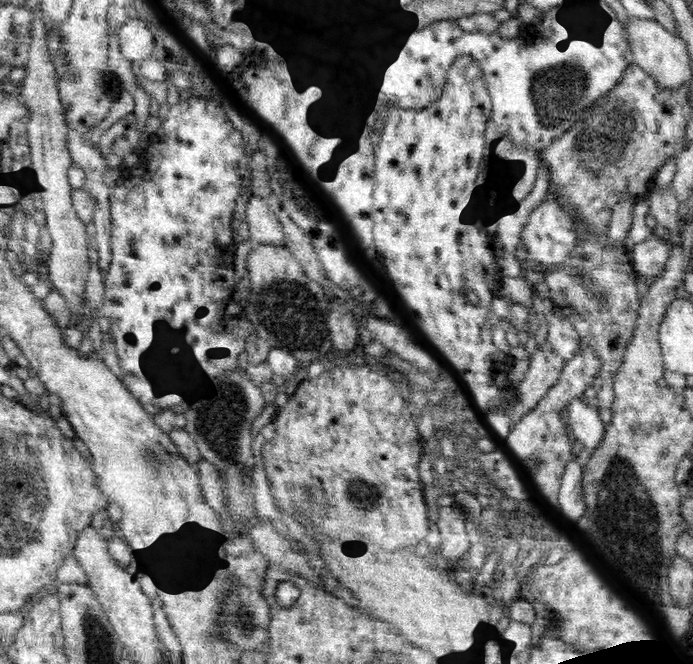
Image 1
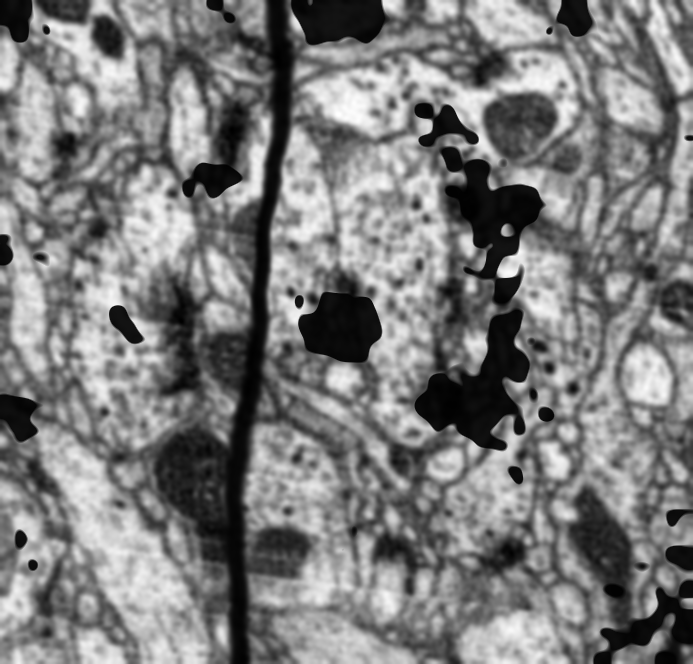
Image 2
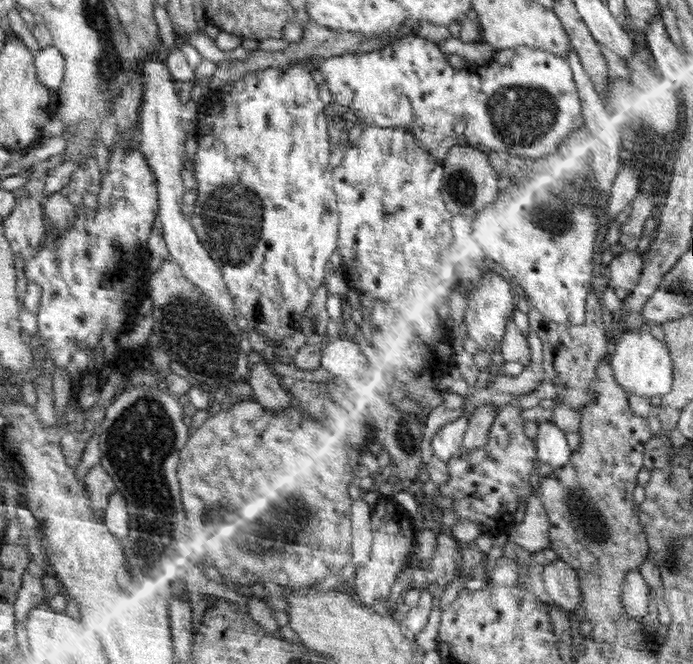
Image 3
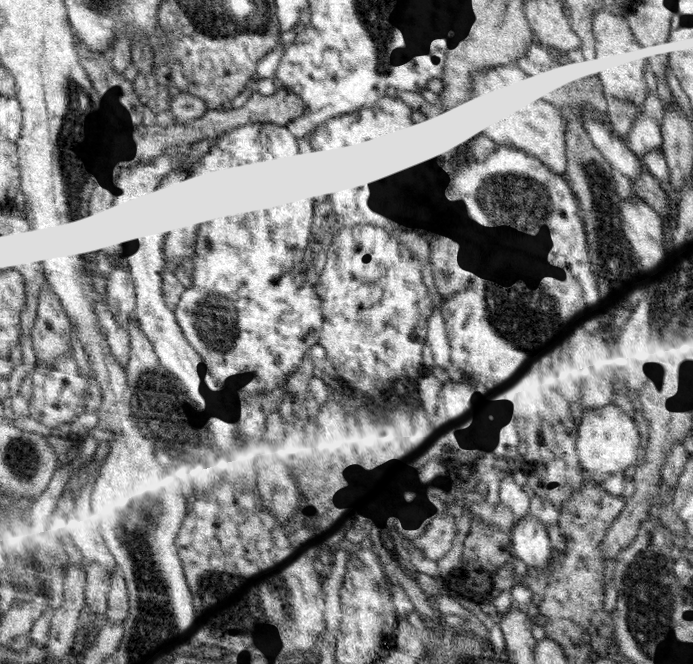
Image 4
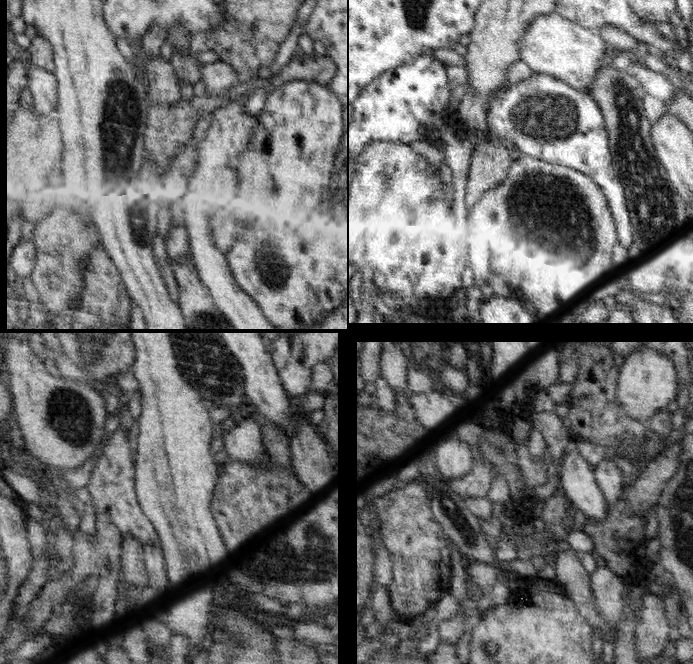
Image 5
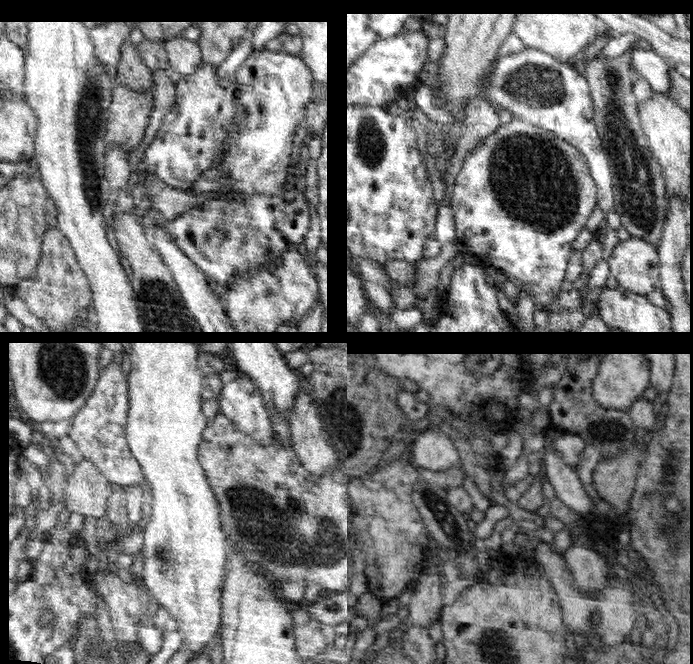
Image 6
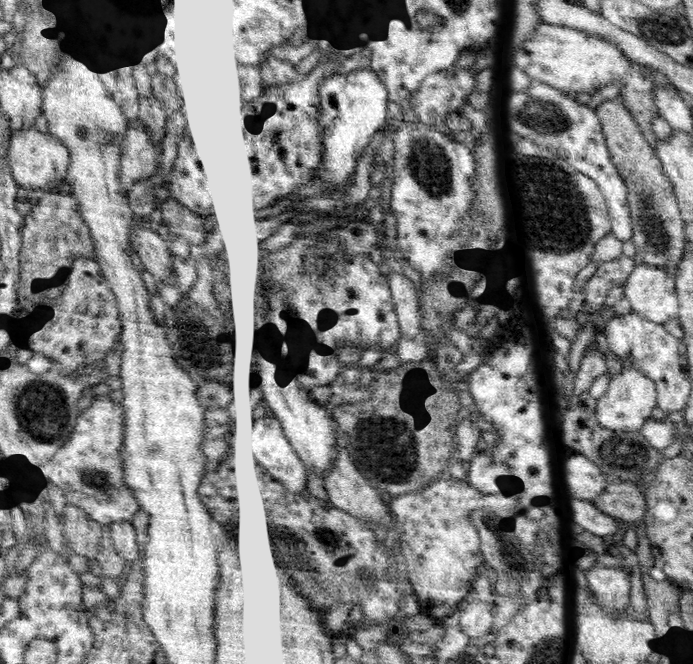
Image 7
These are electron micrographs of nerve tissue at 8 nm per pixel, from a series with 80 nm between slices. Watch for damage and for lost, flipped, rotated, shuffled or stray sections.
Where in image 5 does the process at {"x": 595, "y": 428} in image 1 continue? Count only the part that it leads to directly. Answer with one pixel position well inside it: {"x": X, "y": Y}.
{"x": 577, "y": 481}

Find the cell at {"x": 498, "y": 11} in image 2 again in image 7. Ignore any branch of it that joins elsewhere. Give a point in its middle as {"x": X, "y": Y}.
{"x": 569, "y": 60}

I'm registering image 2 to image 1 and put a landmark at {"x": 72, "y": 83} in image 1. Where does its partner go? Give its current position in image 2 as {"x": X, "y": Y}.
{"x": 23, "y": 142}

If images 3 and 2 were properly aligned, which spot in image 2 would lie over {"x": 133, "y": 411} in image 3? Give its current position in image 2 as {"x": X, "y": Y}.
{"x": 182, "y": 438}

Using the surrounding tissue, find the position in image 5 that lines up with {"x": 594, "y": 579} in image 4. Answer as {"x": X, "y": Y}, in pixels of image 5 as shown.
{"x": 641, "y": 511}

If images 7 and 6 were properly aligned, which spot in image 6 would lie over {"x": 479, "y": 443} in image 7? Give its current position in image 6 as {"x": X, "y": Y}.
{"x": 422, "y": 424}

